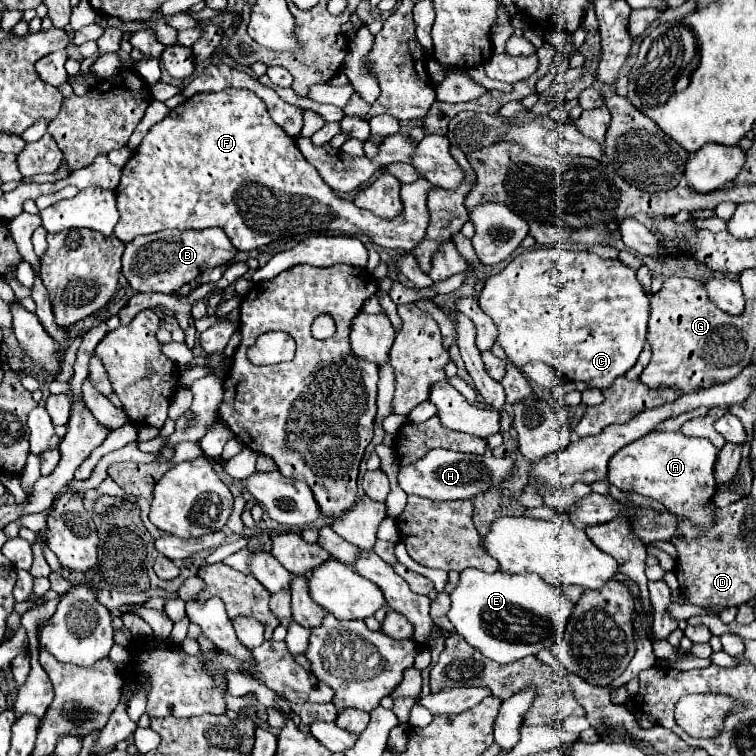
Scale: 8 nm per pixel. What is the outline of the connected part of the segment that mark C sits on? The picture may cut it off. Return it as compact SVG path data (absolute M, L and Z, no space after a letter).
M541 248L541 250L531 250L531 252L523 252L519 254L503 272L491 276L479 298L477 304L481 306L481 310L493 320L493 324L497 326L499 334L497 334L497 344L505 350L507 358L511 364L515 364L517 368L523 368L527 362L537 360L537 362L545 362L549 364L561 378L565 380L581 380L591 384L593 388L609 388L613 384L613 380L617 376L623 376L629 368L633 368L633 364L639 358L639 352L645 344L645 336L647 336L647 318L649 318L649 296L643 292L643 286L637 282L635 278L635 270L623 266L619 260L603 260L597 254L591 252L571 252L571 250L563 250L563 248Z

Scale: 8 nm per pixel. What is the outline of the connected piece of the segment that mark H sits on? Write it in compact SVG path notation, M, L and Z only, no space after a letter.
M433 448L415 464L399 468L399 484L407 494L415 494L435 502L463 500L463 498L473 498L477 494L483 494L489 488L495 488L505 480L509 480L513 474L513 466L515 466L513 458L495 458L487 454L475 456L475 454Z

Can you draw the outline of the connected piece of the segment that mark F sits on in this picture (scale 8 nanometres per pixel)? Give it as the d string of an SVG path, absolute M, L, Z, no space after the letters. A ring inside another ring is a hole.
M225 88L223 92L207 92L187 98L147 132L137 152L123 166L121 184L115 190L117 210L121 214L115 226L115 236L127 244L139 234L153 234L165 228L203 230L219 226L239 250L249 252L285 236L339 232L367 236L379 248L407 252L425 236L429 222L425 196L429 188L431 184L421 178L405 184L401 188L401 216L393 220L377 218L373 212L361 210L353 202L335 196L335 192L321 180L317 168L297 152L295 140L277 128L259 96L249 90Z

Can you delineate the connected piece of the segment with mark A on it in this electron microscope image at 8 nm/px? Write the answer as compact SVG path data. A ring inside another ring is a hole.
M653 432L637 444L629 444L609 460L609 482L623 492L637 492L659 500L675 516L689 518L699 528L713 524L711 510L717 482L713 480L713 464L717 460L717 448L707 438L683 436L681 432Z

